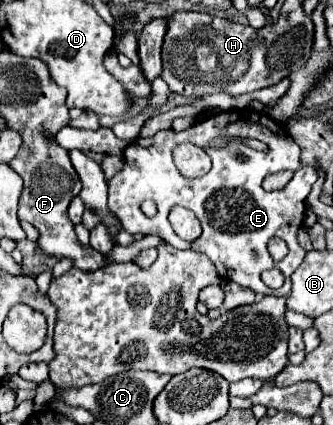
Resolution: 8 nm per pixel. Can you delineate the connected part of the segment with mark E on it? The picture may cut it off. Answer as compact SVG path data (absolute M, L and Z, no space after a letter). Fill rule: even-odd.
M250 110L245 117L239 113L213 113L203 121L197 121L193 127L177 133L173 129L159 131L153 137L139 137L133 143L125 147L125 165L123 169L109 181L109 209L121 219L125 231L129 233L141 233L141 235L157 235L165 243L171 243L177 249L197 249L201 253L207 253L207 257L213 261L221 277L227 277L229 281L239 283L241 287L253 289L261 295L289 295L291 291L291 275L305 257L305 249L297 243L297 231L303 225L305 219L305 199L311 193L313 183L317 181L317 171L313 167L301 167L299 161L299 147L289 137L283 125L277 121ZM217 137L229 137L231 141L225 147L209 149L207 145ZM239 139L257 139L267 145L267 151L255 151L247 147ZM179 143L193 143L207 151L207 155L213 161L213 167L207 175L197 179L185 179L175 163L173 163L173 147ZM243 153L247 161L237 161L235 155ZM279 169L293 169L295 177L287 183L283 191L265 191L261 187L261 181L265 175L279 171ZM143 199L153 199L157 205L155 217L145 217L139 209ZM173 205L181 205L191 209L197 219L203 225L203 235L189 243L183 241L173 233L171 223L167 221L167 213L173 209ZM271 237L281 237L289 245L289 255L275 263L271 255L267 253L267 241ZM279 267L285 275L283 286L277 290L269 289L261 281L261 271Z

